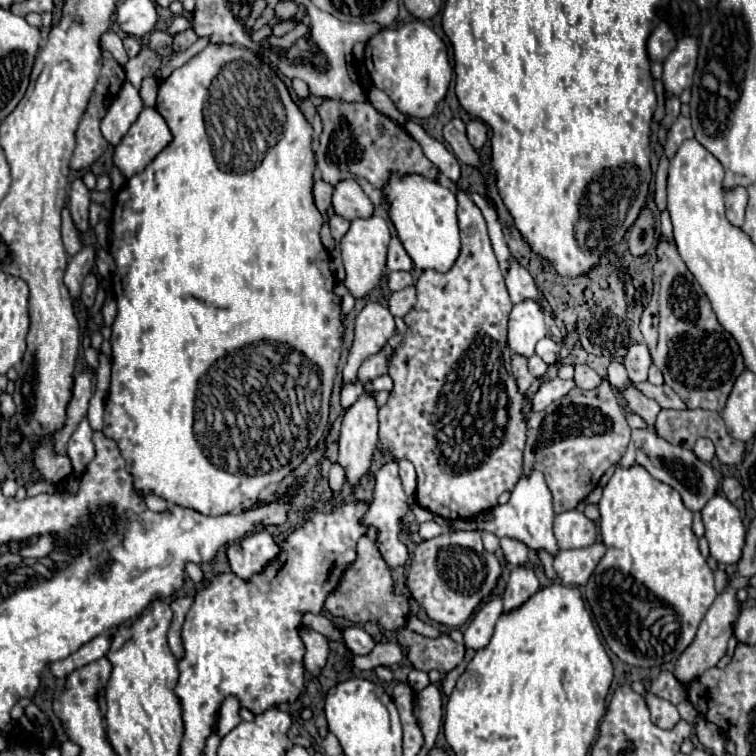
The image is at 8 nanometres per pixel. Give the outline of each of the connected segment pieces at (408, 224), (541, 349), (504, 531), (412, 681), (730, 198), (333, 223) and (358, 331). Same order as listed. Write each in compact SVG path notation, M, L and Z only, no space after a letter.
M393 172L383 186L383 196L389 208L389 218L395 224L397 236L403 248L411 256L413 264L421 270L433 268L447 272L459 256L459 226L457 226L457 198L449 188L421 176L421 174L401 174Z
M543 338L543 340L539 340L539 342L537 342L537 350L535 350L535 354L537 354L543 362L551 364L551 362L555 362L555 360L557 360L559 348L561 348L561 346L559 346L557 342L553 342L551 338Z
M531 472L529 478L521 476L511 492L509 502L505 506L497 506L491 512L491 516L493 516L493 520L477 522L479 530L489 530L489 532L497 534L499 538L515 538L517 542L523 542L533 552L547 550L551 556L559 554L559 546L553 536L555 514L553 514L553 506L551 506L551 492L549 492L541 472Z
M411 670L411 674L408 675L407 684L413 688L413 692L419 692L423 690L425 686L429 686L429 676L421 670Z
M733 188L733 190L725 192L725 214L727 214L727 220L737 228L741 228L741 224L743 224L745 206L747 206L745 188Z
M337 214L329 216L329 228L331 228L331 234L333 234L335 240L341 240L341 236L349 230L349 224L351 224L349 220L345 220L345 218L337 216Z
M377 302L367 304L359 312L355 322L355 338L349 350L347 364L343 368L343 382L355 382L357 368L361 366L361 362L367 356L379 352L387 344L393 332L395 332L395 322L391 312Z

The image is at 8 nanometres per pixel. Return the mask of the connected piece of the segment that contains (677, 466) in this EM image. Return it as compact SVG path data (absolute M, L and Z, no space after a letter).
M641 428L641 430L631 432L631 442L627 446L627 452L623 454L623 458L619 460L617 466L621 466L621 468L643 466L653 478L657 478L657 480L669 484L671 488L675 488L681 494L683 504L693 512L701 510L707 504L709 496L715 496L715 492L717 492L717 478L713 474L711 464L697 460L697 456L693 456L691 450L677 448L677 446L669 444L667 440L659 438L651 430Z

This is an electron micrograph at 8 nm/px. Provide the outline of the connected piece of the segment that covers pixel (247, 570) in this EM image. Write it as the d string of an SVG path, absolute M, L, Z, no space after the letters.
M263 528L257 534L247 534L245 538L241 538L239 546L237 542L229 544L225 554L227 554L231 570L237 576L247 580L253 572L259 572L269 560L273 560L277 552L279 552L279 546L269 536L269 532Z

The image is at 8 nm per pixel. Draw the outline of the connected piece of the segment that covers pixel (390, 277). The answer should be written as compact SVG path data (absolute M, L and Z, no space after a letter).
M389 272L387 274L387 286L391 292L395 290L403 290L405 286L411 286L413 278L409 272Z

